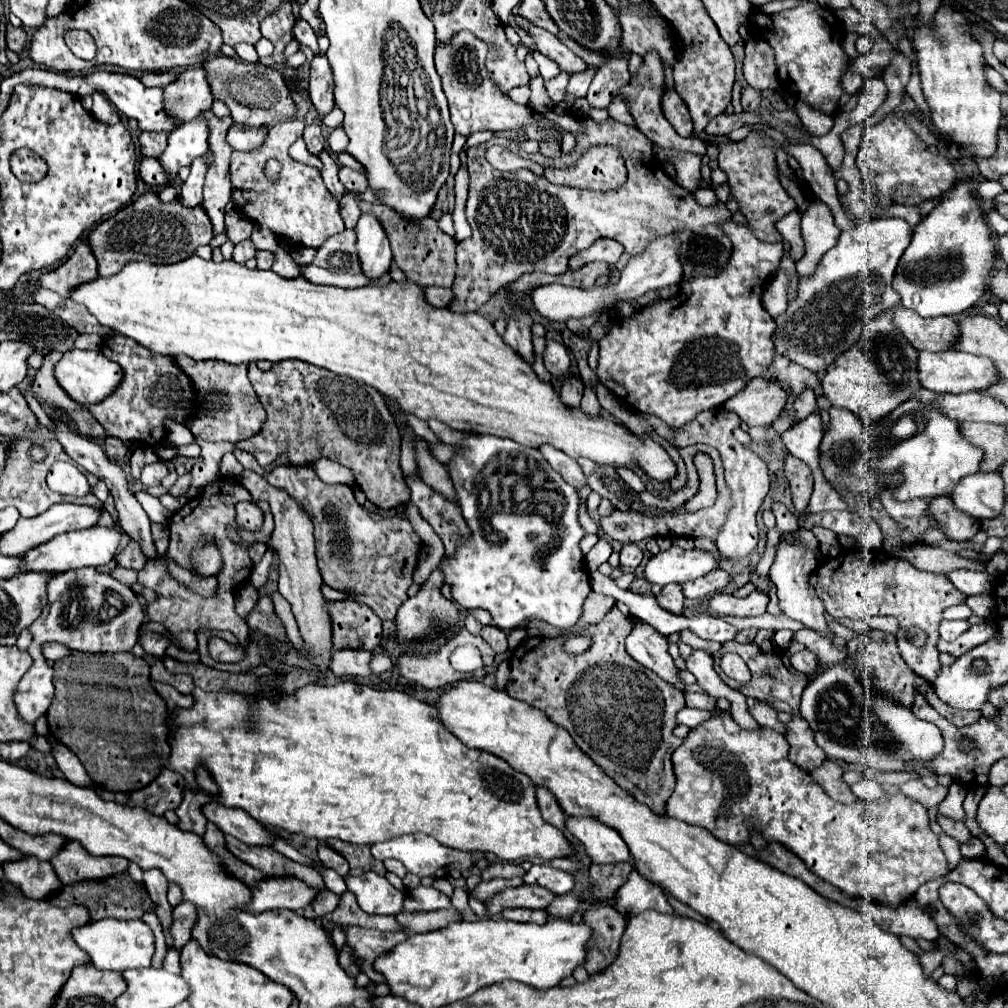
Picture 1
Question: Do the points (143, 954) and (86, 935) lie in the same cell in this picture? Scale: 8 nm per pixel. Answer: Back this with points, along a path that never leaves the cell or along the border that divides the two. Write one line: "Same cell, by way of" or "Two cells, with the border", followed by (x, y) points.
Same cell, by way of (114, 947)

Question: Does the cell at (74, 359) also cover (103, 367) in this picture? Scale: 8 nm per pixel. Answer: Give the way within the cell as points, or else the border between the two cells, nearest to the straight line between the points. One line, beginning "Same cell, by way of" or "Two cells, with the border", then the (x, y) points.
Same cell, by way of (89, 363)

